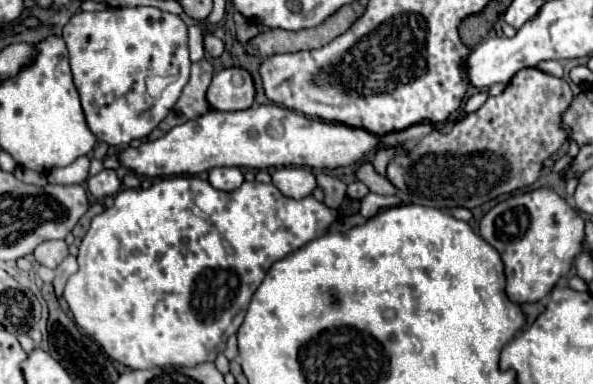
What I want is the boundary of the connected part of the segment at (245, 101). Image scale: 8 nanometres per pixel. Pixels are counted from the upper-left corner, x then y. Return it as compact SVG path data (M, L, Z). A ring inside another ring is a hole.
M224 69L214 75L206 99L212 109L238 111L254 103L254 81L244 69ZM238 73L238 83L234 81Z

